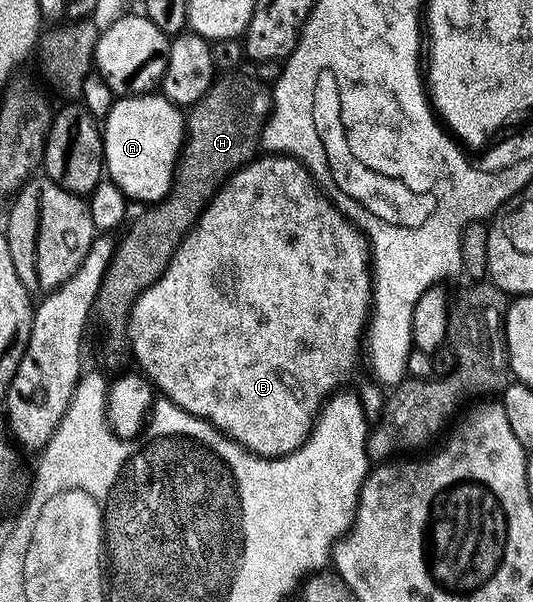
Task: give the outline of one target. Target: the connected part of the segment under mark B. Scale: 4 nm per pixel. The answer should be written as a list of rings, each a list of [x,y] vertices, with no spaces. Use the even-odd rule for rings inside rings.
[[[267,153],[265,156],[255,157],[240,167],[234,174],[231,174],[224,183],[215,192],[214,198],[203,208],[198,221],[190,229],[190,233],[181,242],[167,266],[167,270],[151,287],[142,293],[132,304],[129,318],[127,320],[127,336],[129,338],[129,353],[133,361],[138,361],[142,368],[141,373],[148,379],[150,385],[161,397],[175,402],[184,412],[192,412],[192,416],[203,418],[211,422],[218,430],[226,434],[226,437],[238,442],[245,450],[250,450],[253,454],[259,454],[261,458],[282,458],[285,454],[290,454],[293,450],[299,450],[306,442],[306,437],[310,434],[310,429],[314,427],[314,419],[318,417],[318,411],[322,408],[322,403],[339,389],[338,386],[354,370],[354,365],[360,358],[360,347],[364,342],[364,331],[367,321],[370,317],[370,307],[372,305],[372,295],[374,292],[374,275],[371,274],[371,255],[370,245],[362,231],[348,221],[345,216],[335,208],[333,202],[322,193],[319,185],[315,182],[313,175],[295,158],[287,157],[285,154]]]

